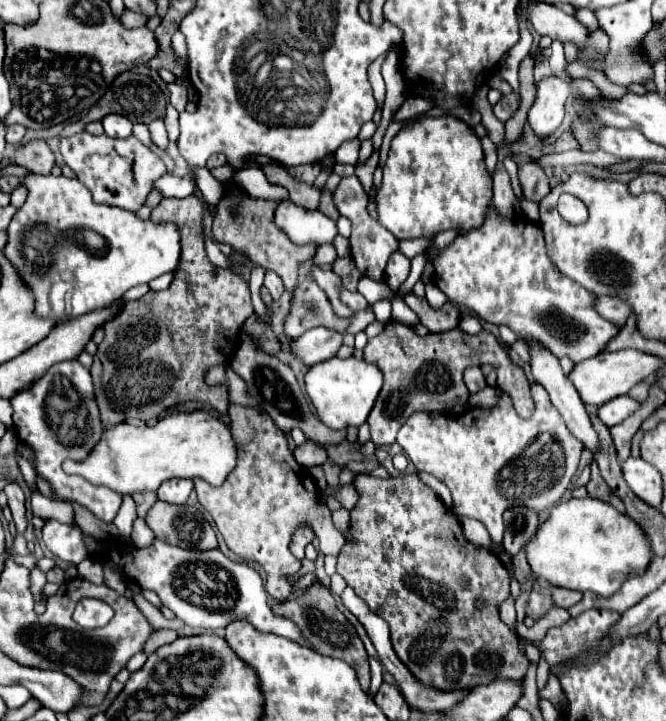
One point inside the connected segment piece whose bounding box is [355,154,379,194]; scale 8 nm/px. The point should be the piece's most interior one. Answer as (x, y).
(364, 172)

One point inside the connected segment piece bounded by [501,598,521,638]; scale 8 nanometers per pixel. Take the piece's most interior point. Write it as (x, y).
(508, 616)

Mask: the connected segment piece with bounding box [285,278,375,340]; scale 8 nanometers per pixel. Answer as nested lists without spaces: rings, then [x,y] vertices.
[[[305,278],[299,282],[299,290],[295,290],[291,310],[285,320],[285,332],[293,340],[315,326],[343,330],[343,334],[345,332],[357,334],[357,332],[365,330],[365,326],[371,324],[373,320],[375,320],[375,314],[373,314],[371,306],[355,312],[349,318],[337,316],[327,294],[313,280]]]

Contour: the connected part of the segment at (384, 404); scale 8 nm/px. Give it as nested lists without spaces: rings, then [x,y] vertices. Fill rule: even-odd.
[[[389,322],[385,332],[371,338],[367,342],[365,360],[381,366],[385,384],[373,406],[367,422],[371,426],[371,442],[375,446],[393,444],[403,422],[415,412],[433,412],[439,408],[449,408],[455,404],[467,404],[469,390],[463,384],[463,372],[471,366],[491,366],[497,370],[499,388],[507,392],[513,400],[513,406],[521,418],[529,418],[533,414],[533,400],[529,394],[529,380],[521,366],[517,366],[507,350],[499,344],[499,340],[491,332],[479,332],[475,336],[455,328],[445,332],[431,332],[427,336],[419,336],[411,326]],[[431,400],[441,402],[445,406],[431,406]]]

